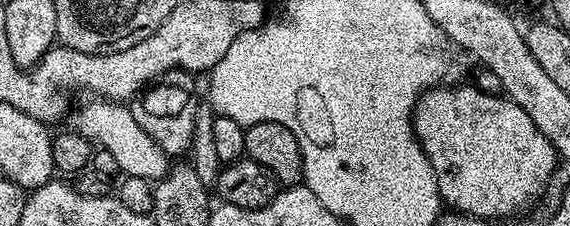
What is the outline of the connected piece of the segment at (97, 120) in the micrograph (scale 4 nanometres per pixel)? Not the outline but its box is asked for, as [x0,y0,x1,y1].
[75,97,171,181]

